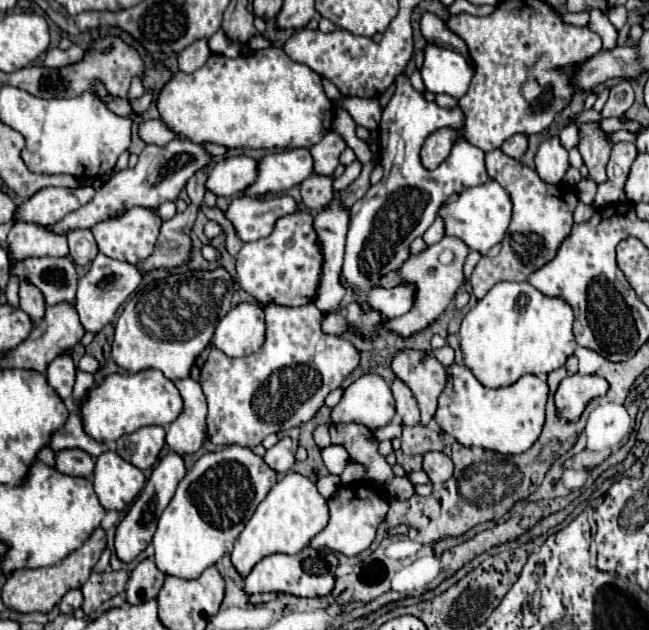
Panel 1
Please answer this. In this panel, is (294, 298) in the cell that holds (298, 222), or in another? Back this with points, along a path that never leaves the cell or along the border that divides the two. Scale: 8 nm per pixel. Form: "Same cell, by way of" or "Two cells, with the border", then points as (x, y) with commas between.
Same cell, by way of (292, 257), (292, 273)

